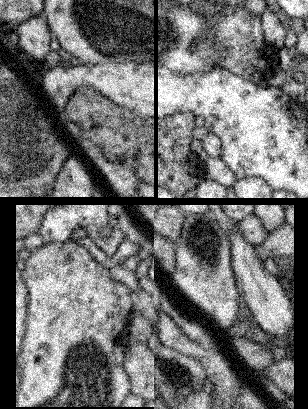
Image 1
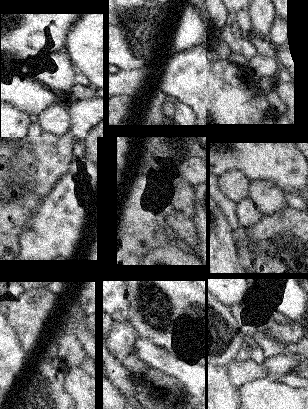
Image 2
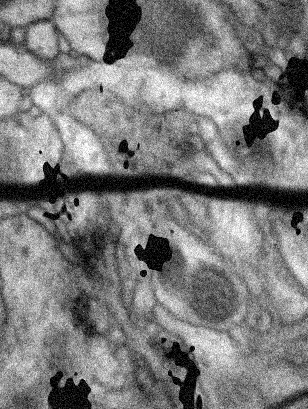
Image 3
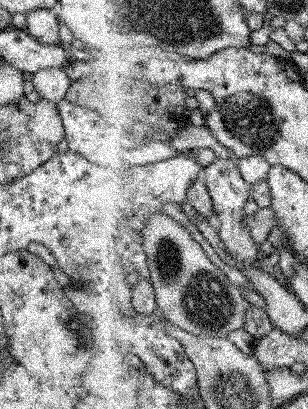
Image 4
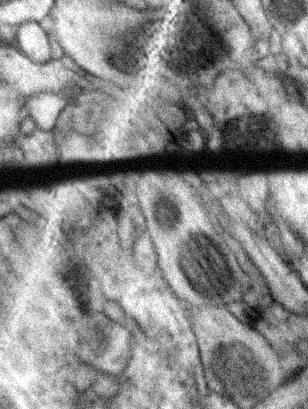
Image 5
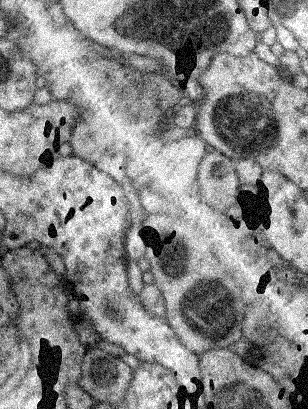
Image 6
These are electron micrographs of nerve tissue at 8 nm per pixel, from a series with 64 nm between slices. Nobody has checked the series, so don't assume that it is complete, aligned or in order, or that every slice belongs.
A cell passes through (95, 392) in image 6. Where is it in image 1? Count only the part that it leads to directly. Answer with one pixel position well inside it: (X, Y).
(153, 379)

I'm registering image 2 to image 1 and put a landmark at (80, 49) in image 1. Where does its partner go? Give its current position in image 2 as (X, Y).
(118, 56)

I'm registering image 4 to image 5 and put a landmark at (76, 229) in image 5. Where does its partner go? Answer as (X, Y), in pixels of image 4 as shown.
(82, 282)

